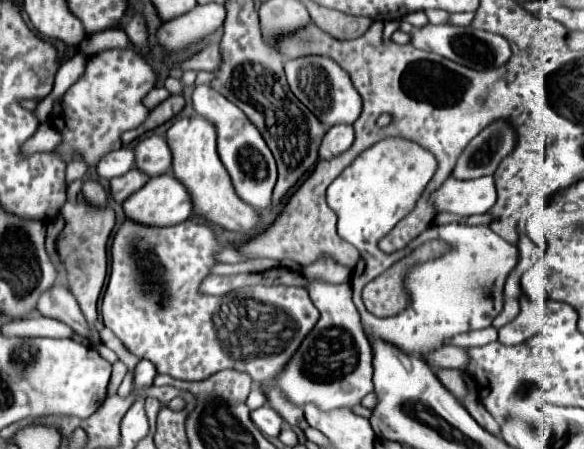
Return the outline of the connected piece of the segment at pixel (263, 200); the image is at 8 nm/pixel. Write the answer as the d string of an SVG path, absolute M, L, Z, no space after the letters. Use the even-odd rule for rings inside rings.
M197 84L193 90L193 96L191 96L191 102L193 102L193 108L197 114L215 122L217 154L231 176L237 196L257 210L269 208L271 192L277 182L277 168L275 168L273 154L267 148L267 144L263 142L259 130L249 122L249 118L233 102L229 102L223 94L213 90L209 84Z

